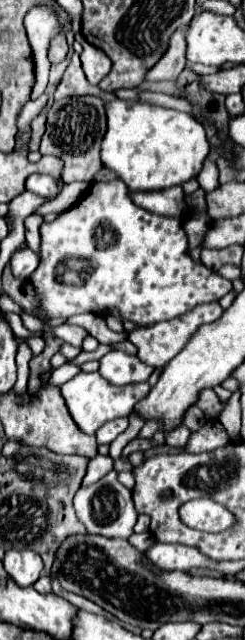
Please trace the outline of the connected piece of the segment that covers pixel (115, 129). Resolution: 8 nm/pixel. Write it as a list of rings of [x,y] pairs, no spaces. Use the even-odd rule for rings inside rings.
[[[113,99],[111,103],[105,105],[107,133],[101,143],[101,161],[111,171],[115,171],[131,191],[161,191],[173,185],[181,185],[191,177],[197,177],[197,173],[203,167],[203,159],[209,155],[209,141],[199,121],[195,121],[187,113],[179,113],[173,109],[163,111],[157,109],[163,107],[151,105],[147,101],[123,101],[123,99]]]

